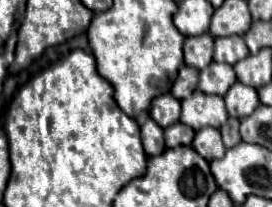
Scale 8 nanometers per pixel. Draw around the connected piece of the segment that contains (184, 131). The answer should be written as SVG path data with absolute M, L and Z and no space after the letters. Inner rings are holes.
M182 123L170 125L170 129L164 129L164 139L166 147L178 147L178 145L192 145L194 139L194 129Z

